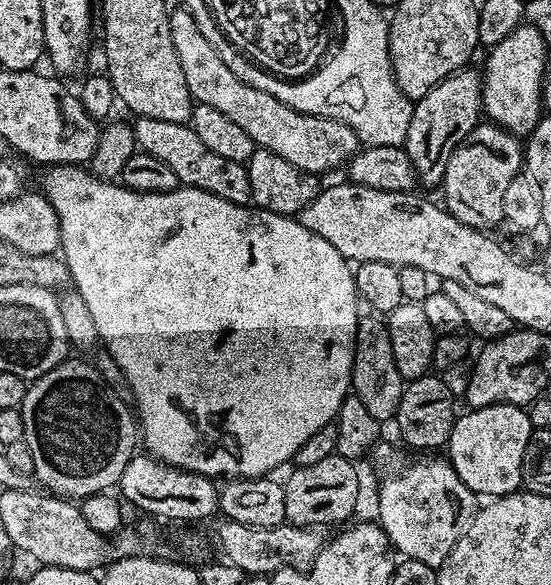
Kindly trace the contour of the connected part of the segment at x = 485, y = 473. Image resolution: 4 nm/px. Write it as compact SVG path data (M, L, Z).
M487 405L481 409L469 408L456 418L446 446L446 457L452 470L477 495L495 499L521 488L522 455L533 427L527 408L519 405Z

